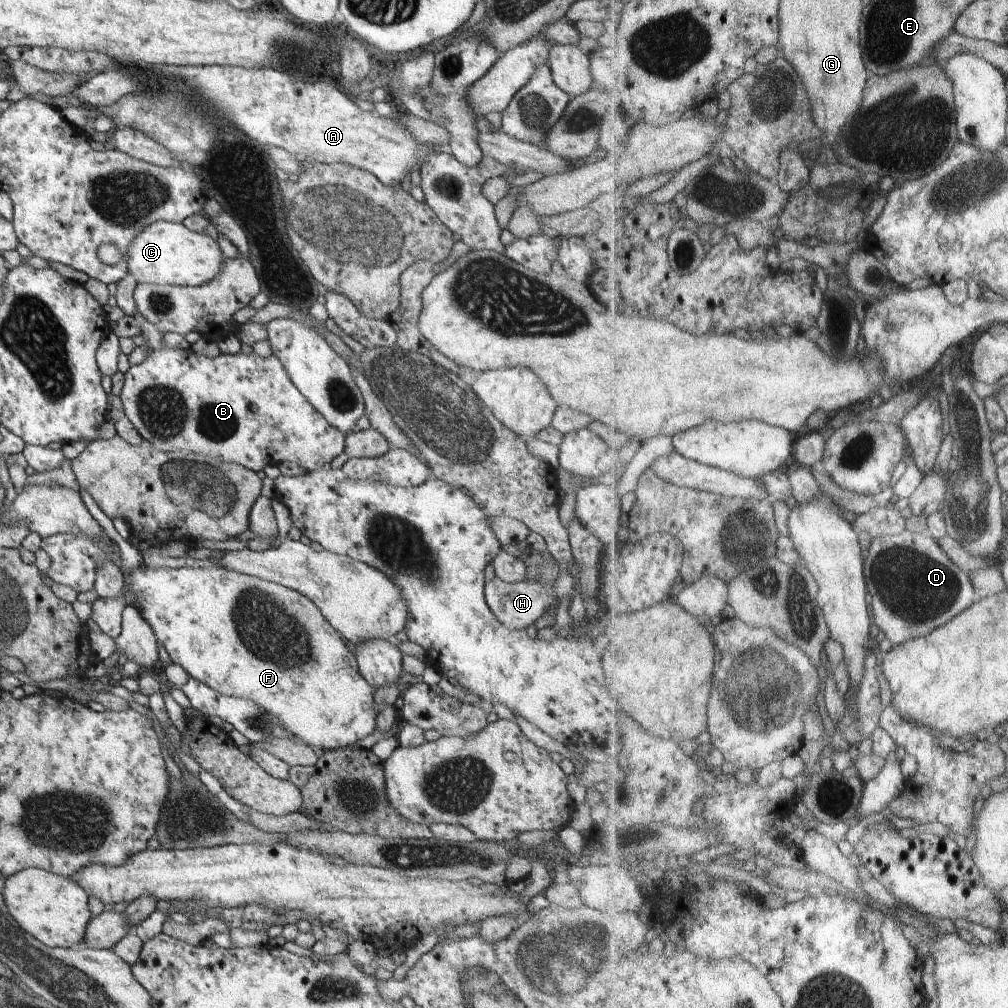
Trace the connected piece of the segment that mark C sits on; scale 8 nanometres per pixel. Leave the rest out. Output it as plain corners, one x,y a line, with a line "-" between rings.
158,220
146,226
128,246
127,274
137,283
200,286
216,278
224,264
224,254
216,240
206,233
189,231
184,223

